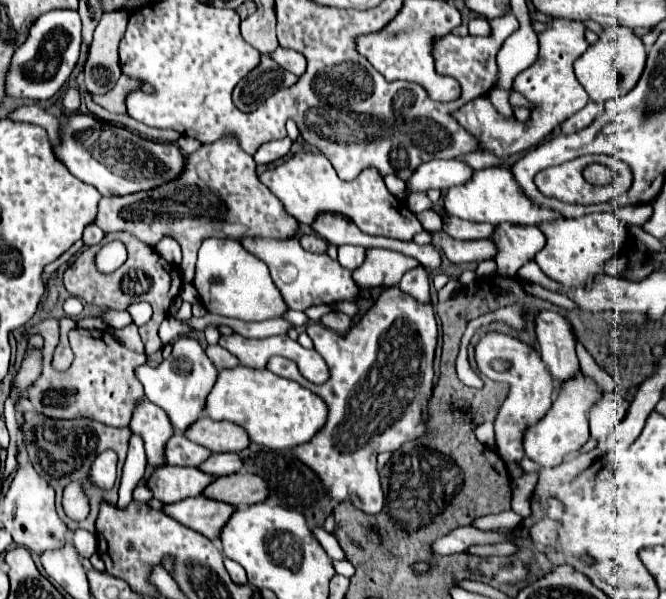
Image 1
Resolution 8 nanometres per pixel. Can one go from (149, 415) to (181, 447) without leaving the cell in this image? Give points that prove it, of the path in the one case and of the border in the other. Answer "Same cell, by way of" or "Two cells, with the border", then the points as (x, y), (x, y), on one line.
Two cells, with the border (167, 464), (167, 459), (165, 456), (165, 446), (168, 442), (168, 439), (170, 439), (170, 437), (172, 437), (172, 435), (175, 432)

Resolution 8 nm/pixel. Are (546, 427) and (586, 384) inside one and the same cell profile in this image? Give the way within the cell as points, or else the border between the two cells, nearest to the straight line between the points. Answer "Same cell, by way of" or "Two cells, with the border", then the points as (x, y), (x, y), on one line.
Same cell, by way of (566, 421)

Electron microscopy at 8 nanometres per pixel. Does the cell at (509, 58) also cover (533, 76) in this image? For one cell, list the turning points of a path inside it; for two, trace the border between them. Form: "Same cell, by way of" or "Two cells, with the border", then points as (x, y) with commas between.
Two cells, with the border (513, 90), (514, 79), (522, 71), (524, 71), (524, 69), (531, 67), (538, 58), (538, 34)

